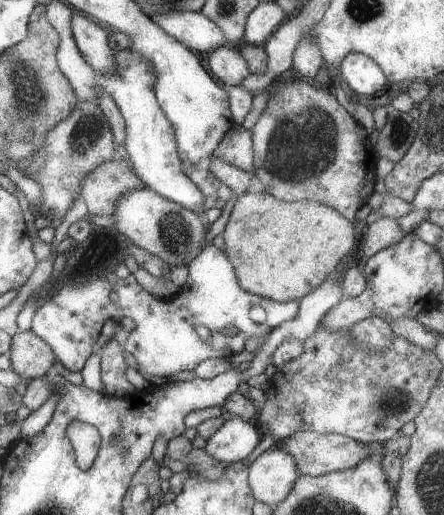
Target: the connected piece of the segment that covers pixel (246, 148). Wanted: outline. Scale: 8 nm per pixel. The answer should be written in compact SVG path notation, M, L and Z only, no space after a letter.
M234 126L218 143L212 154L214 159L233 164L253 174L253 136L242 126Z

